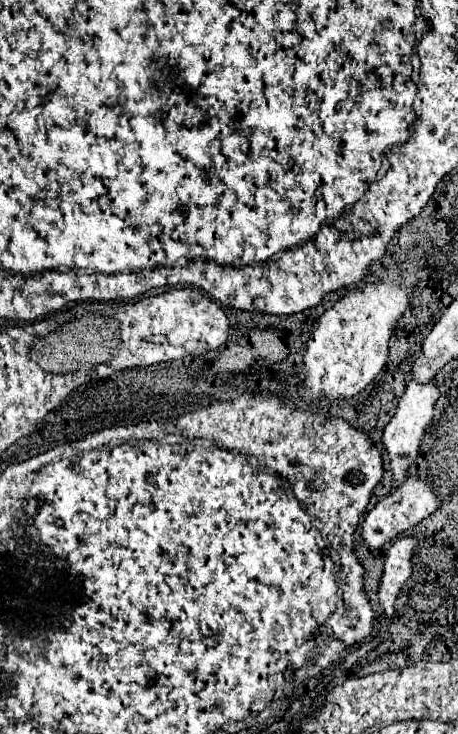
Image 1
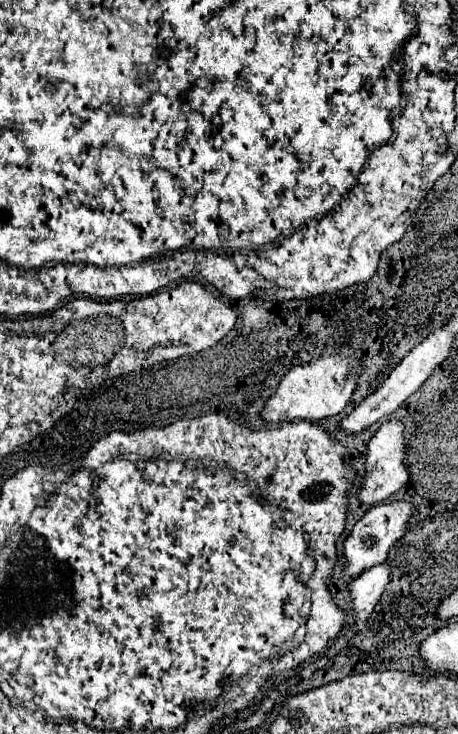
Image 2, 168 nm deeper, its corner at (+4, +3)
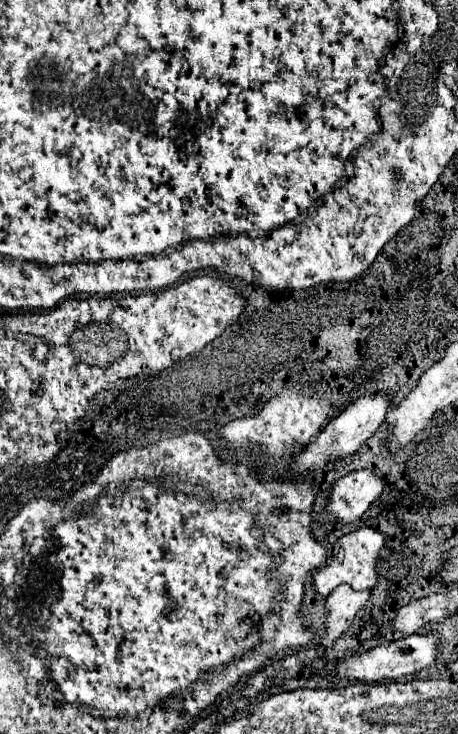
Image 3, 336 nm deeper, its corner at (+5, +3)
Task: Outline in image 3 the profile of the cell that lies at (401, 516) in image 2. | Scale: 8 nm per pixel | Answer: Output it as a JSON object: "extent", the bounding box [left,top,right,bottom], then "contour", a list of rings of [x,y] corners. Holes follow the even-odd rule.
{"extent":[314,527,384,599],"contour":[[[372,527],[358,529],[354,533],[340,537],[332,549],[332,561],[328,561],[326,567],[322,567],[314,573],[316,595],[322,599],[328,597],[340,583],[348,583],[354,591],[372,589],[376,585],[376,559],[378,559],[378,553],[382,547],[384,547],[384,535]]]}

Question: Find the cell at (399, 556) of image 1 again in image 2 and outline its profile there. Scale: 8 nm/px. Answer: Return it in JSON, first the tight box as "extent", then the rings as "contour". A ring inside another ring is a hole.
{"extent":[349,563,391,617],"contour":[[[389,563],[375,565],[373,569],[363,571],[357,579],[351,581],[349,591],[353,599],[353,609],[357,611],[359,617],[371,615],[375,605],[379,603],[379,597],[383,595],[385,587],[391,583],[391,569]]]}

